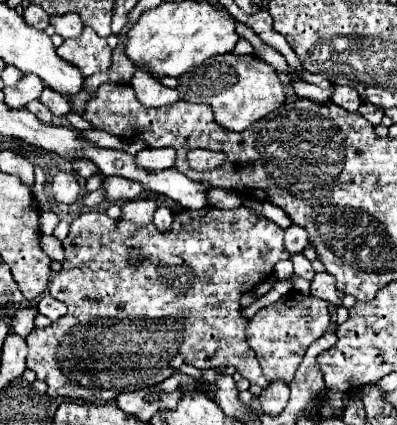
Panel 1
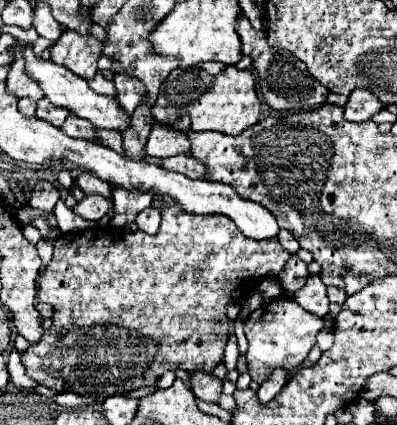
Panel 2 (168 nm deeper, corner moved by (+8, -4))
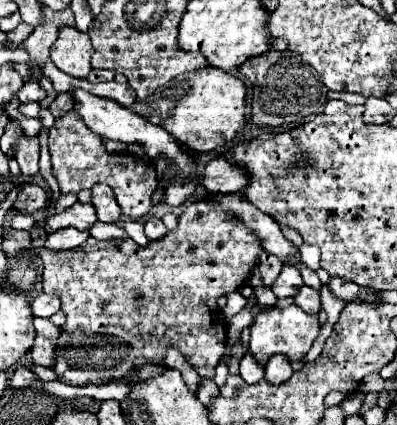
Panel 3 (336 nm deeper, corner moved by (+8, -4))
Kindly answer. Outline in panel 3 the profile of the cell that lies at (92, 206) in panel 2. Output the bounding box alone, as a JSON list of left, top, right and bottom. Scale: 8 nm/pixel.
[46,202,98,232]

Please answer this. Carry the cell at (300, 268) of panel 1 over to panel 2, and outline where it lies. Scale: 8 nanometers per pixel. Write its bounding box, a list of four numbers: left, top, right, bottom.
[278,254,308,294]

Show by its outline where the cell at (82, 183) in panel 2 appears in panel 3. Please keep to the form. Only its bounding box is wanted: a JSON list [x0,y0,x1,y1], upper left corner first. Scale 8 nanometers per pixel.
[92,184,120,222]

